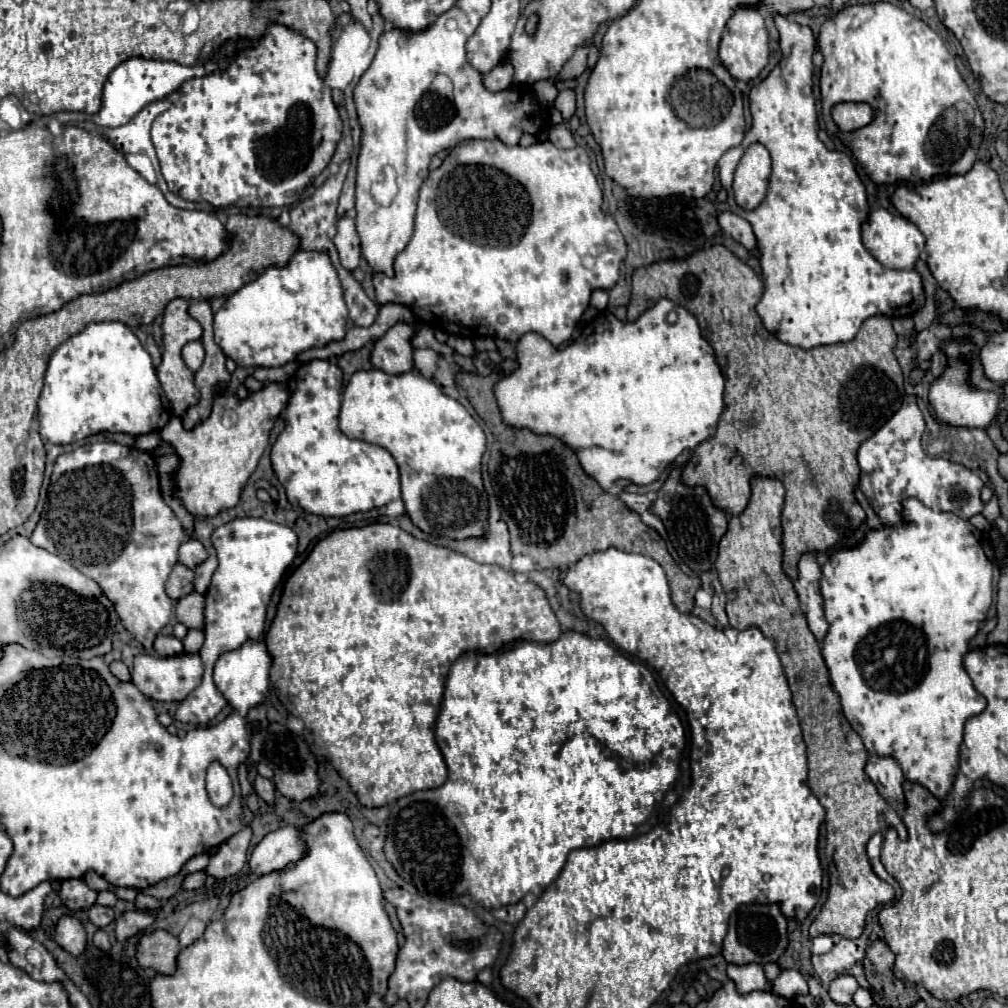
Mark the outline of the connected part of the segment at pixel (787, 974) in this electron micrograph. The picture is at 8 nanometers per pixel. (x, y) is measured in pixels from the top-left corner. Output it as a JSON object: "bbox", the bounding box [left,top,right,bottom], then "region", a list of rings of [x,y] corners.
{"bbox":[773,971,809,999],"region":[[[783,971],[773,983],[773,991],[777,995],[783,995],[789,999],[789,997],[797,997],[797,995],[807,995],[809,987],[807,987],[805,977],[799,971]]]}

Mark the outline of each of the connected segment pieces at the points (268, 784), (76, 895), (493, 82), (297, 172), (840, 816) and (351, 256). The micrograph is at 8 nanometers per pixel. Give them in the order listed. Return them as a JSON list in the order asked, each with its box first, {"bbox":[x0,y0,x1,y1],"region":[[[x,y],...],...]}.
[{"bbox":[253,775,275,803],"region":[[[257,775],[255,781],[253,781],[253,787],[255,787],[255,793],[257,793],[263,801],[273,803],[273,795],[275,795],[275,785],[273,785],[273,781]]]},{"bbox":[57,879,97,911],"region":[[[65,879],[61,881],[61,889],[57,891],[61,901],[71,909],[71,911],[77,911],[77,909],[87,909],[95,903],[97,899],[97,893],[93,889],[89,889],[83,879]]]},{"bbox":[483,63,513,91],"region":[[[499,63],[493,71],[483,77],[483,85],[489,91],[503,91],[513,83],[513,67],[511,63]]]},{"bbox":[151,23,341,207],"region":[[[273,23],[267,33],[261,37],[259,45],[247,51],[241,51],[239,57],[225,69],[225,71],[213,71],[207,77],[201,79],[191,79],[187,81],[181,89],[179,89],[179,101],[173,103],[163,115],[159,115],[153,123],[151,129],[151,139],[157,151],[157,159],[161,165],[161,175],[169,185],[169,191],[173,191],[175,195],[187,199],[187,201],[199,201],[199,193],[201,193],[201,201],[207,201],[215,207],[285,207],[295,203],[303,189],[329,165],[335,147],[341,139],[341,117],[337,113],[335,103],[331,101],[331,89],[319,79],[317,71],[315,71],[315,43],[303,35],[299,35],[297,31],[291,31],[283,25]]]},{"bbox":[715,477,895,939],"region":[[[769,477],[753,479],[753,493],[747,505],[751,511],[747,511],[747,519],[733,517],[729,521],[727,535],[723,535],[719,543],[715,569],[727,593],[729,625],[737,631],[755,625],[763,631],[763,635],[777,643],[777,655],[789,679],[803,739],[807,743],[807,785],[825,809],[825,853],[831,855],[829,893],[821,913],[809,927],[809,939],[835,933],[847,939],[855,939],[863,933],[867,913],[879,905],[887,905],[895,897],[893,887],[873,873],[865,853],[867,841],[881,829],[881,817],[889,803],[877,795],[873,783],[863,771],[869,753],[841,711],[839,695],[833,691],[829,671],[821,655],[821,645],[809,631],[793,583],[781,569],[783,497],[785,487],[781,481]]]},{"bbox":[333,217,361,271],"region":[[[343,217],[337,223],[337,237],[333,239],[337,253],[339,253],[339,261],[347,271],[353,271],[359,261],[361,261],[361,249],[359,249],[359,237],[357,237],[357,229],[355,229],[355,221],[351,217]]]}]

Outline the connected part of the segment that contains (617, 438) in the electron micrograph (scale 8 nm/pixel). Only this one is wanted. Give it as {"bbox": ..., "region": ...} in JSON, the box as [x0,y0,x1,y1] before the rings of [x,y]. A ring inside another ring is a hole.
{"bbox":[493,299,723,491],"region":[[[661,299],[655,307],[647,309],[633,323],[621,323],[615,315],[611,315],[609,311],[605,311],[581,335],[585,335],[585,337],[579,337],[579,339],[571,341],[565,349],[553,347],[545,337],[541,337],[537,333],[525,333],[519,339],[519,343],[517,343],[519,369],[515,369],[511,375],[503,377],[493,387],[493,393],[495,393],[495,399],[497,399],[497,405],[501,409],[501,417],[503,417],[503,423],[505,425],[517,427],[517,429],[529,429],[529,431],[533,431],[537,435],[553,435],[553,437],[561,439],[567,447],[571,447],[575,451],[575,455],[577,455],[583,471],[589,477],[593,477],[601,485],[601,489],[605,489],[605,491],[615,481],[619,481],[619,479],[627,479],[627,481],[633,481],[637,485],[649,485],[649,483],[653,483],[667,469],[667,465],[671,465],[677,459],[677,455],[681,455],[685,449],[695,449],[699,443],[703,443],[705,439],[709,439],[709,437],[715,435],[717,421],[719,421],[719,417],[723,413],[723,375],[721,375],[721,369],[719,369],[719,365],[715,361],[715,353],[713,353],[711,345],[699,333],[697,319],[687,309],[677,307],[669,299]],[[669,311],[677,311],[679,319],[675,323],[669,323],[667,321]]]}

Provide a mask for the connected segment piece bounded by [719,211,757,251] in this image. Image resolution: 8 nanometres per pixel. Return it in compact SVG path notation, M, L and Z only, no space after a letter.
M725 211L725 213L719 213L719 225L721 225L723 233L731 235L731 237L733 237L735 241L739 241L745 249L753 251L753 249L757 247L757 239L755 239L755 235L753 235L753 229L751 229L751 225L749 225L743 217Z

